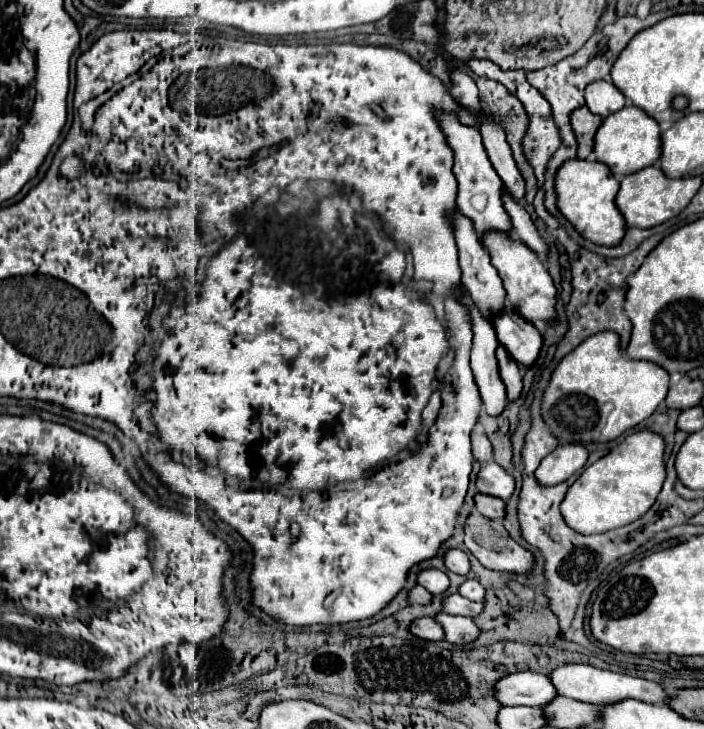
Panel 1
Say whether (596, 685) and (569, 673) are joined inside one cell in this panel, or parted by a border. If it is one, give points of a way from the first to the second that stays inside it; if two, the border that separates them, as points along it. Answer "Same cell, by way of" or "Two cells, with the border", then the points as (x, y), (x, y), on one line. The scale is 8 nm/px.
Same cell, by way of (583, 683)

